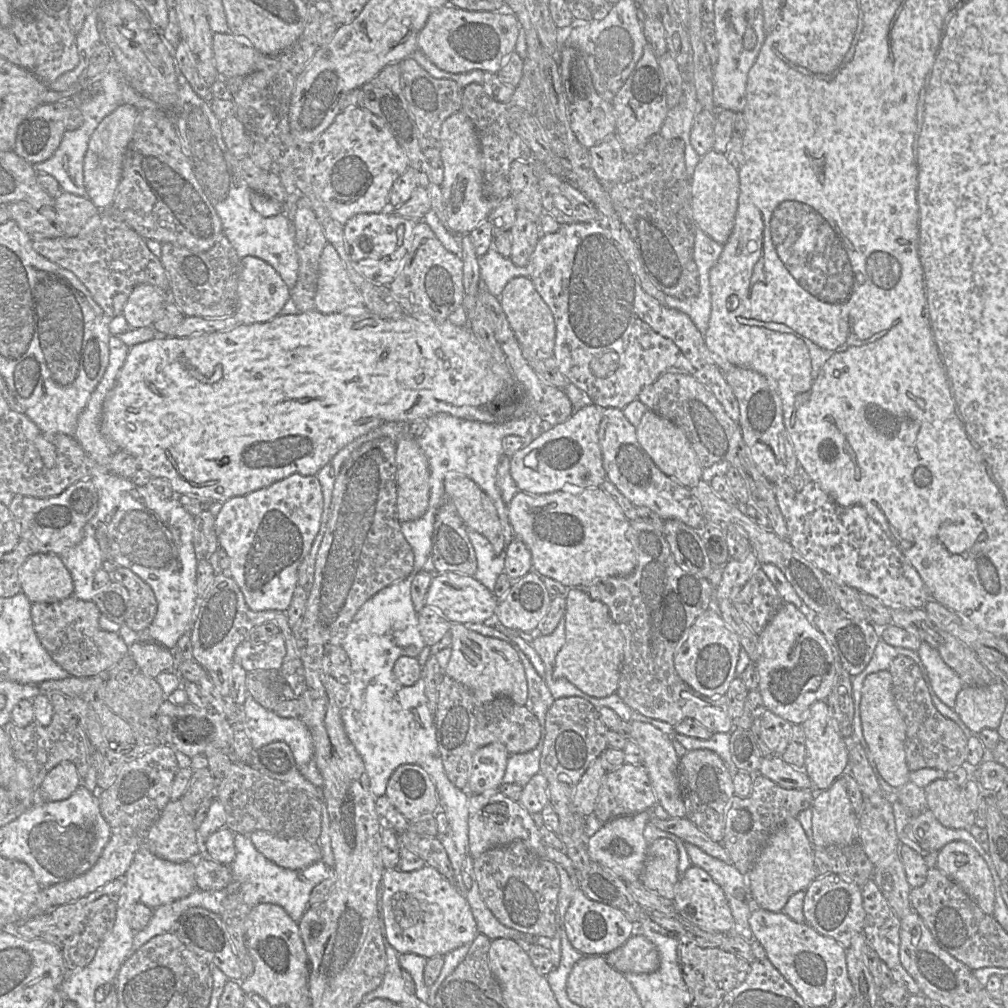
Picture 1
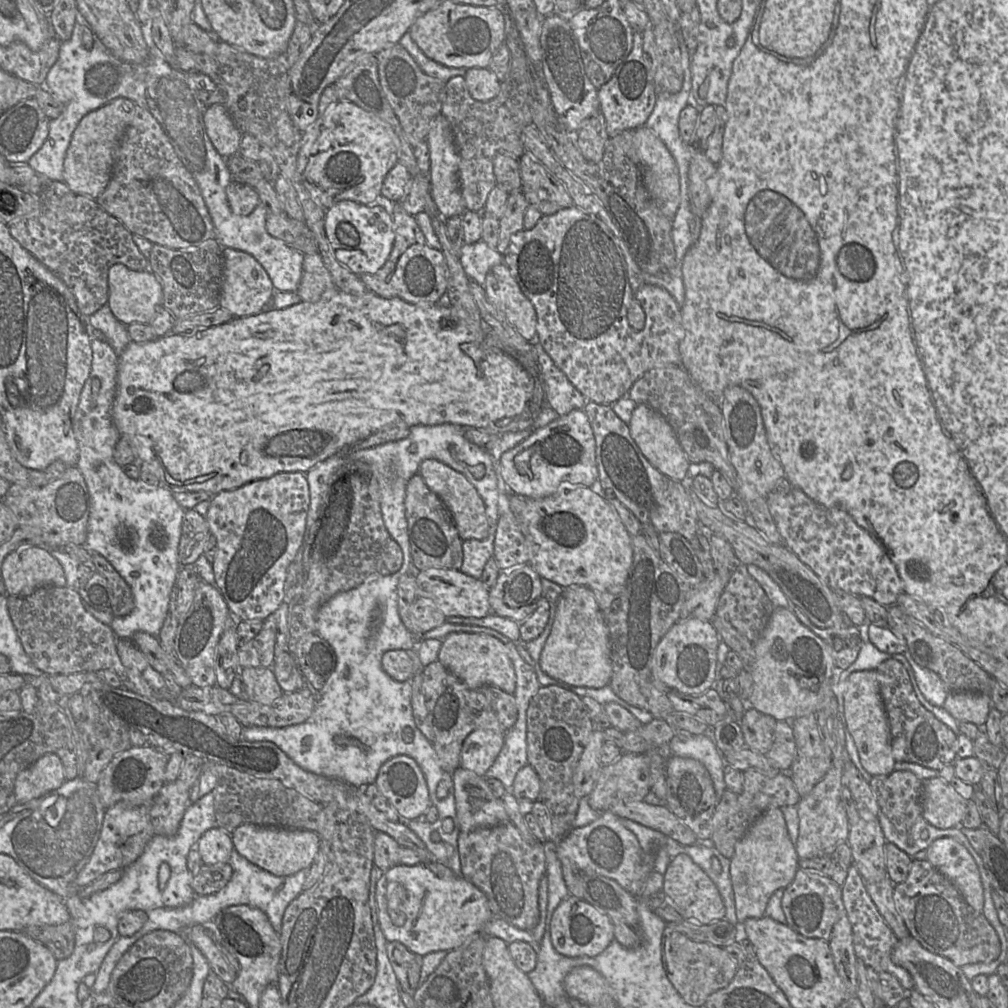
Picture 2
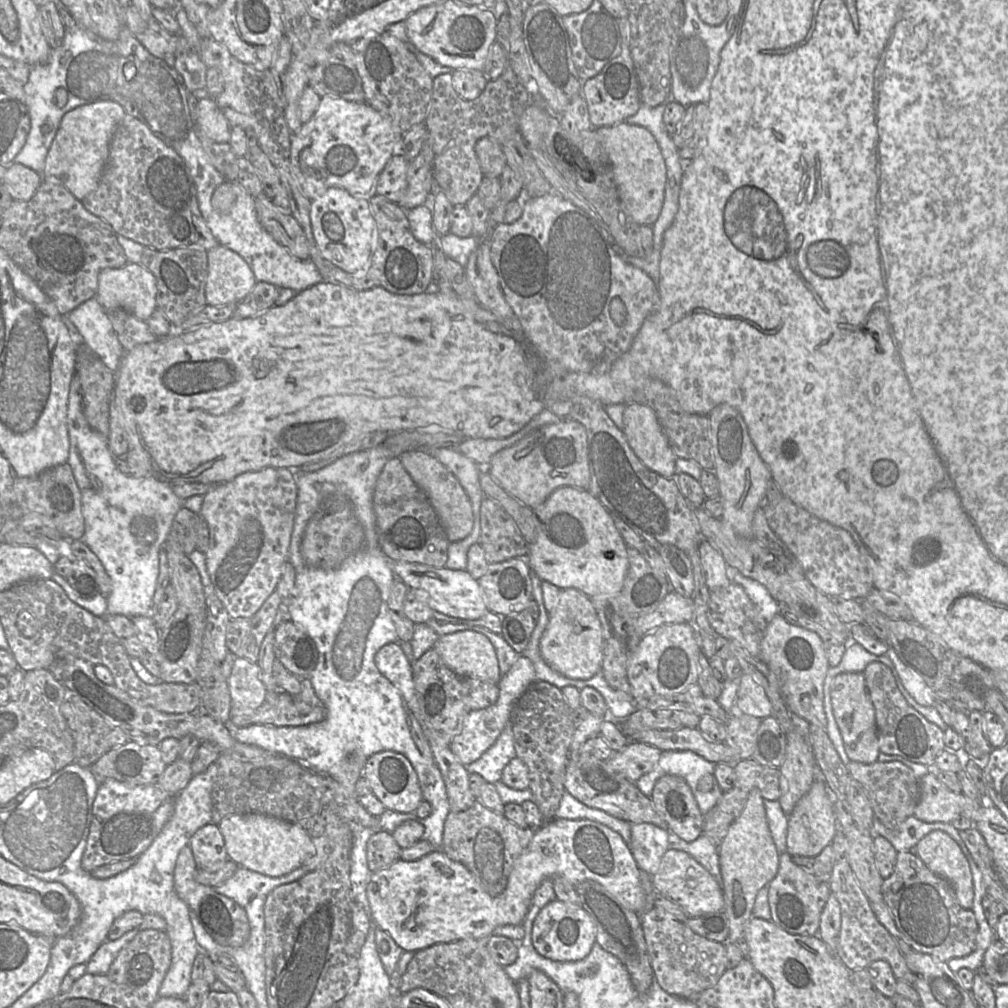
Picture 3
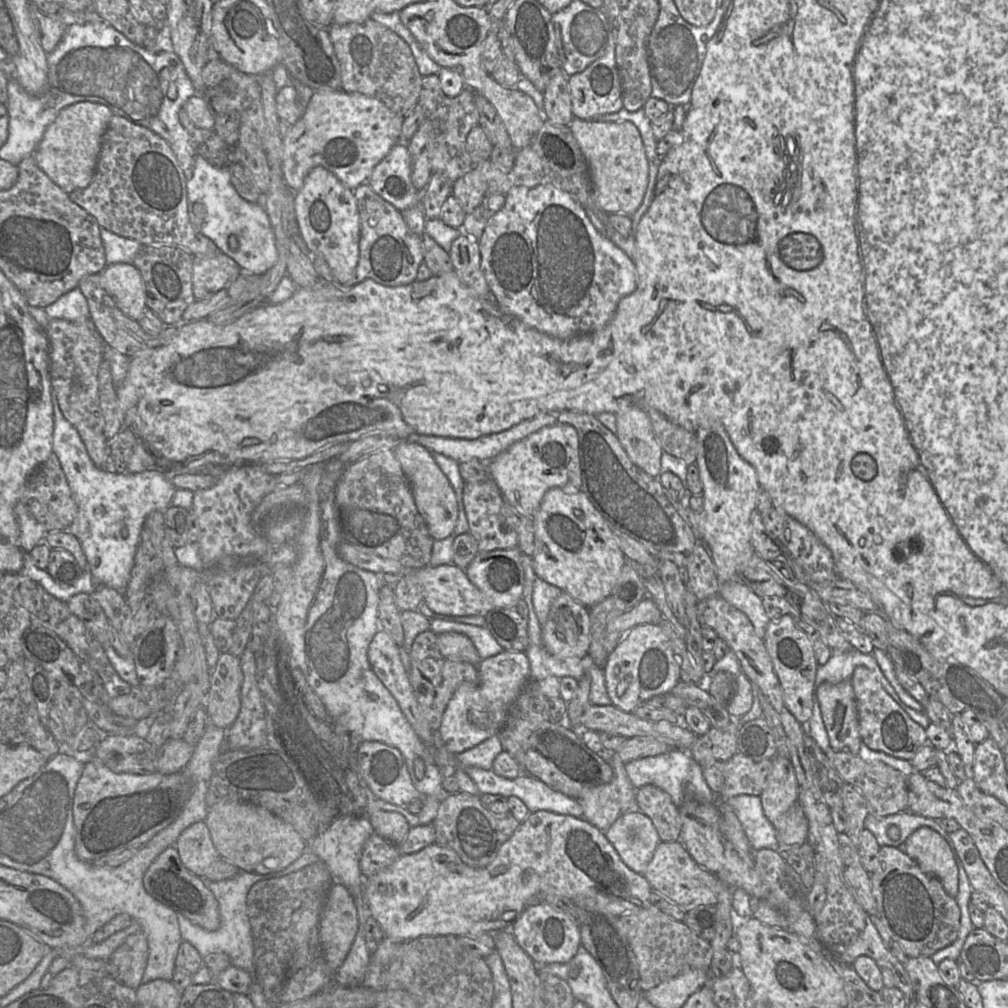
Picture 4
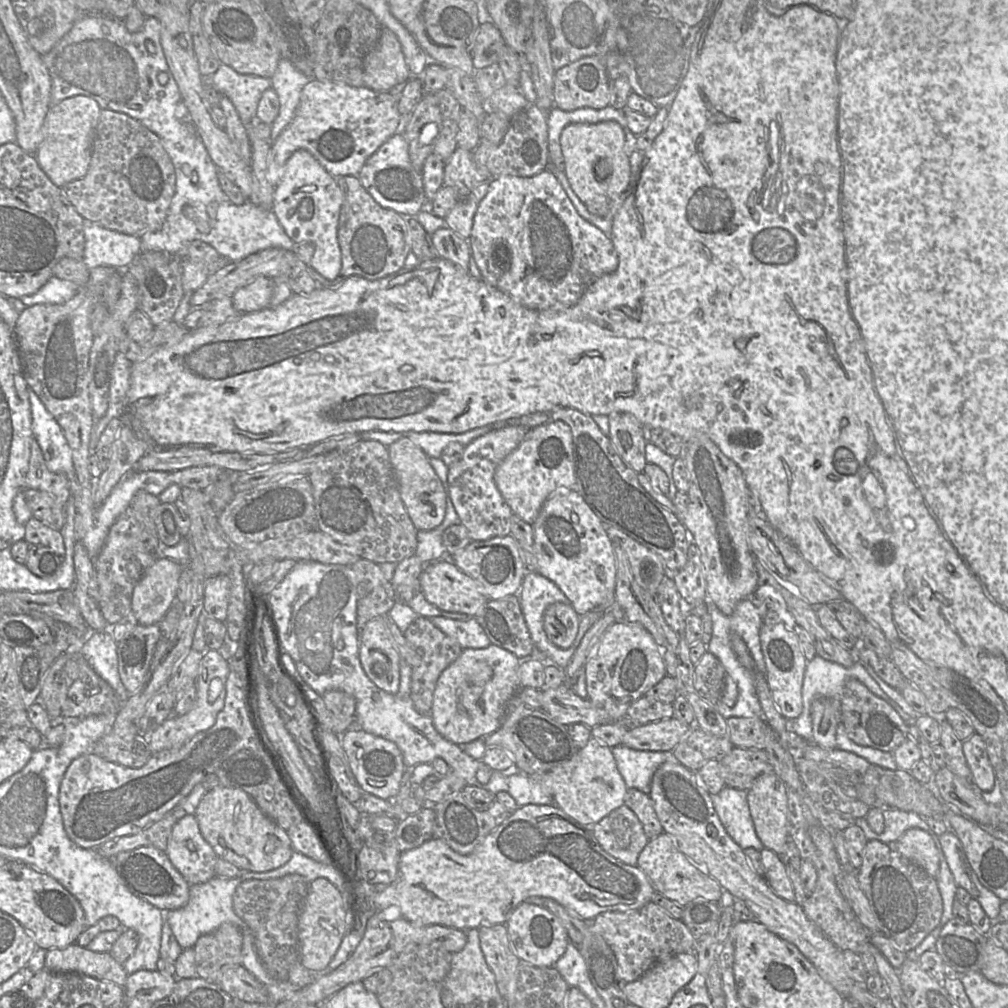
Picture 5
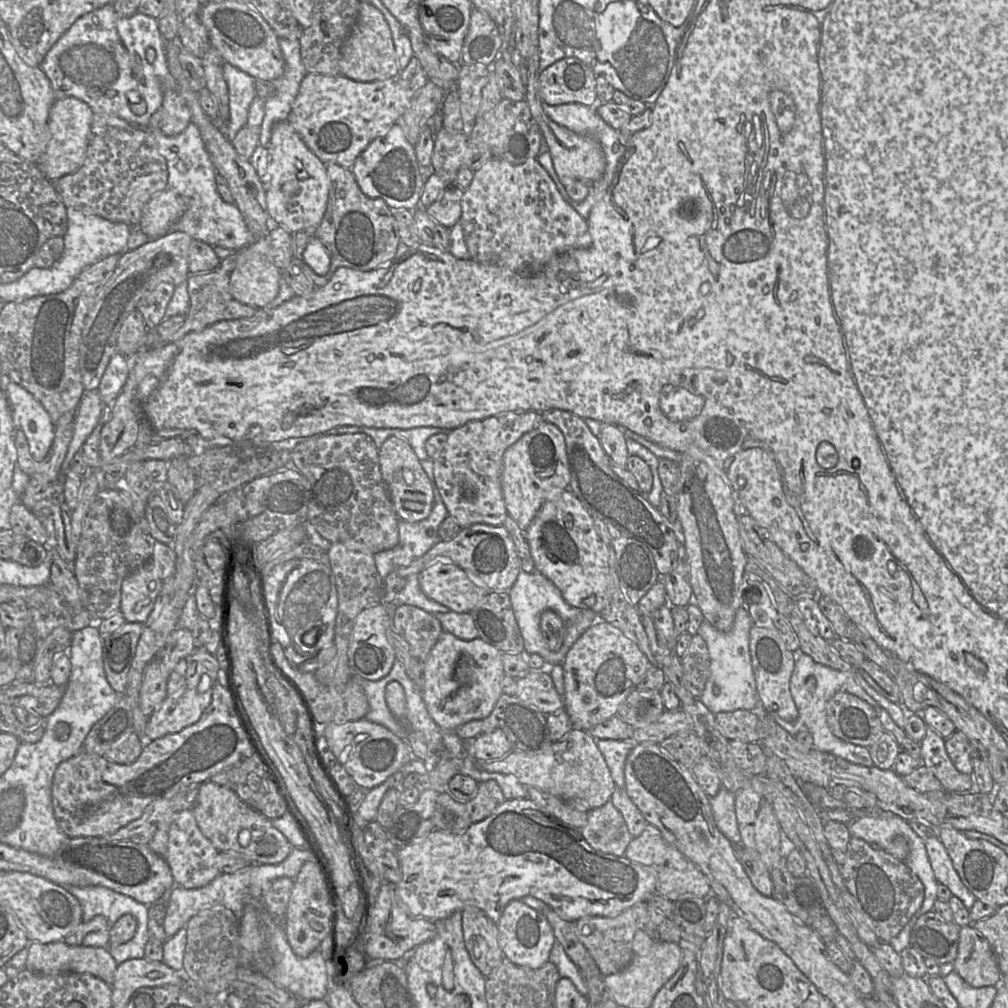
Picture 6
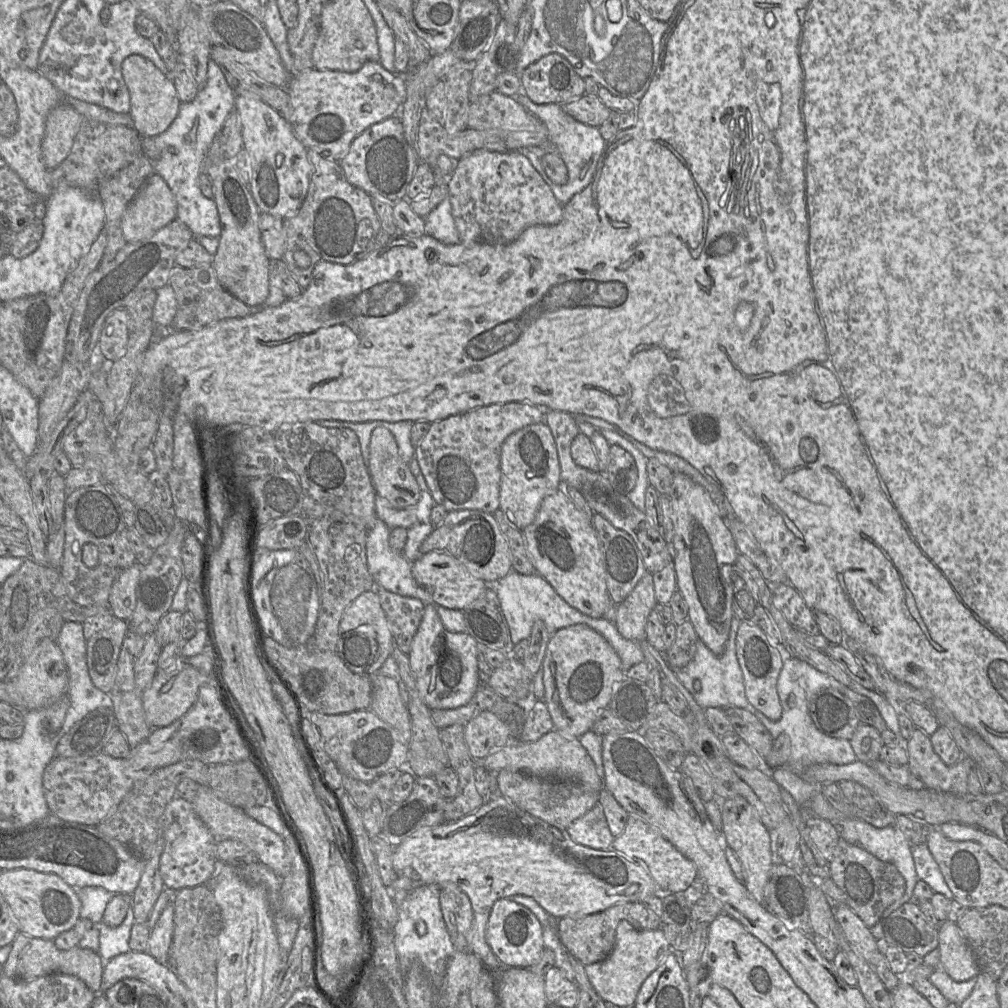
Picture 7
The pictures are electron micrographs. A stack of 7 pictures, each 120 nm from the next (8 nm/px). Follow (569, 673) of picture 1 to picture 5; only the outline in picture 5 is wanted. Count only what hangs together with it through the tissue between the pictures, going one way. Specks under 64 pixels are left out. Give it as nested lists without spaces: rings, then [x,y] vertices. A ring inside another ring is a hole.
[[[570,603],[549,605],[543,615],[544,630],[557,647],[567,649],[574,643],[579,631],[580,615]]]

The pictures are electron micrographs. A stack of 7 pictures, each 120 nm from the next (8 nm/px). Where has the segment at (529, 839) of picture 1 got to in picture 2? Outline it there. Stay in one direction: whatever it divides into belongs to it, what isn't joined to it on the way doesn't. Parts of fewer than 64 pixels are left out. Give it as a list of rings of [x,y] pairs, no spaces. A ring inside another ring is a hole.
[[[461,767],[455,769],[451,776],[460,831],[470,832],[508,821],[502,799],[493,794],[485,777]]]

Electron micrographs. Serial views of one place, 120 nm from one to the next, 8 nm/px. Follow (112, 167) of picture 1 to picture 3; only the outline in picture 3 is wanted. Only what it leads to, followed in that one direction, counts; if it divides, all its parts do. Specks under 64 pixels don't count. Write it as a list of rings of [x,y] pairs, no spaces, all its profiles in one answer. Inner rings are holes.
[[[113,101],[95,102],[67,112],[47,153],[42,176],[59,183],[78,200],[83,200],[97,188],[109,157],[110,142],[126,115],[123,107]]]

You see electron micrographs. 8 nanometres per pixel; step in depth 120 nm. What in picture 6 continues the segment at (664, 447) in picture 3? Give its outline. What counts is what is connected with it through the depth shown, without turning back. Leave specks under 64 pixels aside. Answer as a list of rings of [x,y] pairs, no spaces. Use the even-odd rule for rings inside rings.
[[[583,419],[591,432],[599,438],[605,453],[612,463],[618,467],[625,468],[629,452],[623,430],[619,426],[609,423],[602,423],[601,427],[598,427],[595,419]]]

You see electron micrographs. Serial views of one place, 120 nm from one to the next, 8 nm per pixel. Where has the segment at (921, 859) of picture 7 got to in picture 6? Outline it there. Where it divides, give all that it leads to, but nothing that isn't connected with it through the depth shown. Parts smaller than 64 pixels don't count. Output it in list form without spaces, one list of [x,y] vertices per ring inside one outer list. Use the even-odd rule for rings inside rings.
[[[938,836],[925,840],[929,862],[939,884],[947,886],[953,896],[959,898],[970,909],[976,898],[961,883],[947,850]]]

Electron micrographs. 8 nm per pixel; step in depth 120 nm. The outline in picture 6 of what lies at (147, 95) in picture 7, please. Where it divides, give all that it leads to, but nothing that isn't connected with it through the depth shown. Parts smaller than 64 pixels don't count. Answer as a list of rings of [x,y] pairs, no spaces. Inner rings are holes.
[[[166,90],[161,107],[151,116],[149,128],[166,136],[174,136],[185,130],[191,122],[191,111],[178,90]]]

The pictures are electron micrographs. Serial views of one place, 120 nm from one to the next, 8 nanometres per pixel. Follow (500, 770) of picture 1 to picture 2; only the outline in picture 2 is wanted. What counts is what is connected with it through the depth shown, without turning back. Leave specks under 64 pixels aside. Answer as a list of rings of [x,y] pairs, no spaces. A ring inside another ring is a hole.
[[[492,729],[472,731],[463,742],[460,767],[485,777],[503,747],[504,736],[503,732]]]

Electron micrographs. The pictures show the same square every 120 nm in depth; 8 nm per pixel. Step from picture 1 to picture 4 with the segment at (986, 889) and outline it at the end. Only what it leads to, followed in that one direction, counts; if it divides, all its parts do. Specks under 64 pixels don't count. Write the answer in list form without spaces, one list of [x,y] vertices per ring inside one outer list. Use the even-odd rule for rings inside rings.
[[[928,827],[915,830],[899,847],[909,857],[914,859],[923,872],[936,878],[949,895],[955,898],[959,892],[959,872],[952,847],[938,832]]]

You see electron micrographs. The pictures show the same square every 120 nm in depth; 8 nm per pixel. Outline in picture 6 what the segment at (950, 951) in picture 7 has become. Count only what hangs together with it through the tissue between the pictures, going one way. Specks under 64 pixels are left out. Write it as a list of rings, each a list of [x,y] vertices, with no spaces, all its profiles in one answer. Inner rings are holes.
[[[972,925],[961,927],[958,954],[952,965],[953,970],[973,987],[999,985],[1002,980],[990,944]]]

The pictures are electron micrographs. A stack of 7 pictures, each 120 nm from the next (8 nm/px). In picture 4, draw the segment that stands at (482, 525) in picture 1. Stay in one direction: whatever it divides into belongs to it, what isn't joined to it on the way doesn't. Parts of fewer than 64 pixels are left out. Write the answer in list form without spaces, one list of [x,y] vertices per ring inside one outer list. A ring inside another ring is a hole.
[[[401,441],[394,454],[406,475],[419,513],[424,518],[428,531],[434,540],[442,540],[454,532],[458,520],[458,504],[455,492],[430,452],[414,441]]]

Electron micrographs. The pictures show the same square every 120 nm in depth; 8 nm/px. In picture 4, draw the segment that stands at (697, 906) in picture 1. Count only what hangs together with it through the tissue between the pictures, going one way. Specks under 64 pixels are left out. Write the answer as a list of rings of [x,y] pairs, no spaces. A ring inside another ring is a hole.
[[[660,841],[643,875],[653,891],[659,892],[685,913],[700,905],[716,906],[718,902],[718,878],[699,866],[678,841]]]

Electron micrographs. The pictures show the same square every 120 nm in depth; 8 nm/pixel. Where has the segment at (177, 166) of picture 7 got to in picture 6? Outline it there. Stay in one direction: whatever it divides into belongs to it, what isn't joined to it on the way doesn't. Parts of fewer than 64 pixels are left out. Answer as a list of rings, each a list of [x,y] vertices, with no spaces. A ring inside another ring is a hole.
[[[222,64],[223,77],[228,87],[230,117],[226,127],[218,127],[232,141],[247,124],[248,111],[256,98],[256,79],[233,67]],[[190,122],[183,132],[174,136],[166,136],[159,130],[149,128],[149,123],[140,128],[145,128],[156,144],[159,153],[165,158],[168,169],[168,189],[179,194],[187,202],[187,208],[181,218],[170,230],[185,232],[193,240],[198,240],[212,247],[223,247],[237,252],[251,244],[253,235],[235,204],[224,202],[217,192],[215,185],[216,170],[205,149],[203,139],[198,127]],[[183,162],[185,173],[180,172],[176,165]]]

